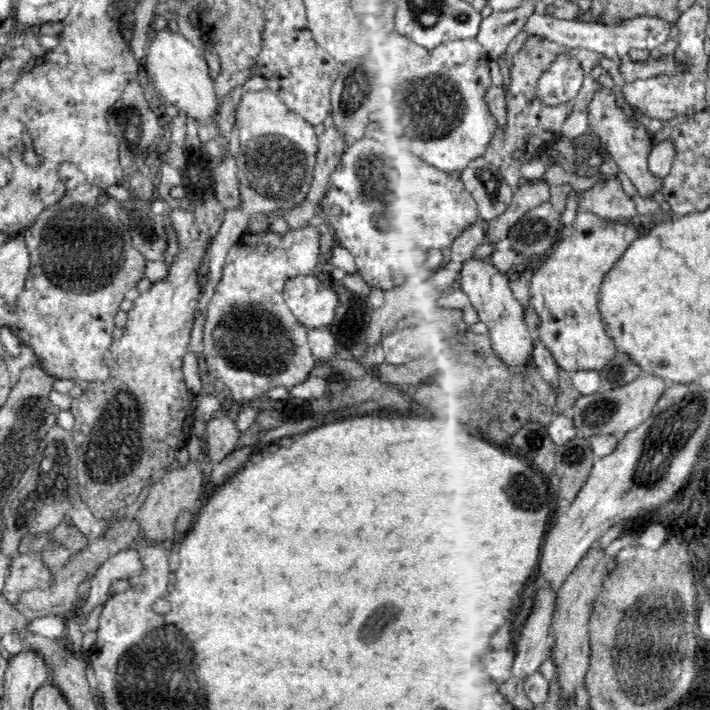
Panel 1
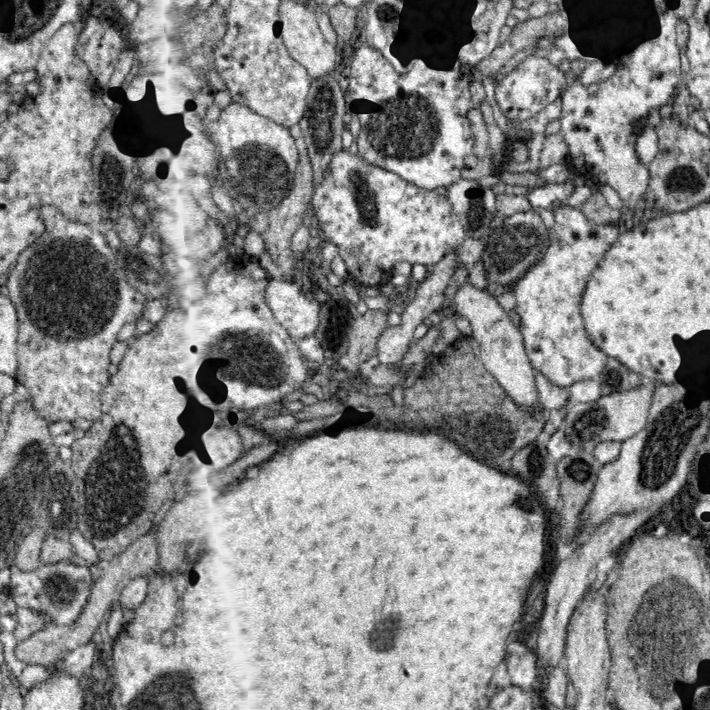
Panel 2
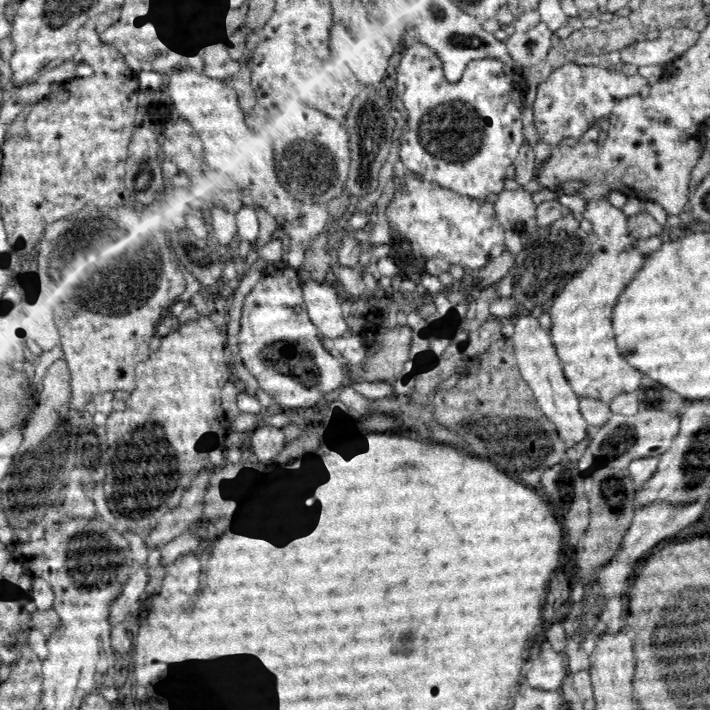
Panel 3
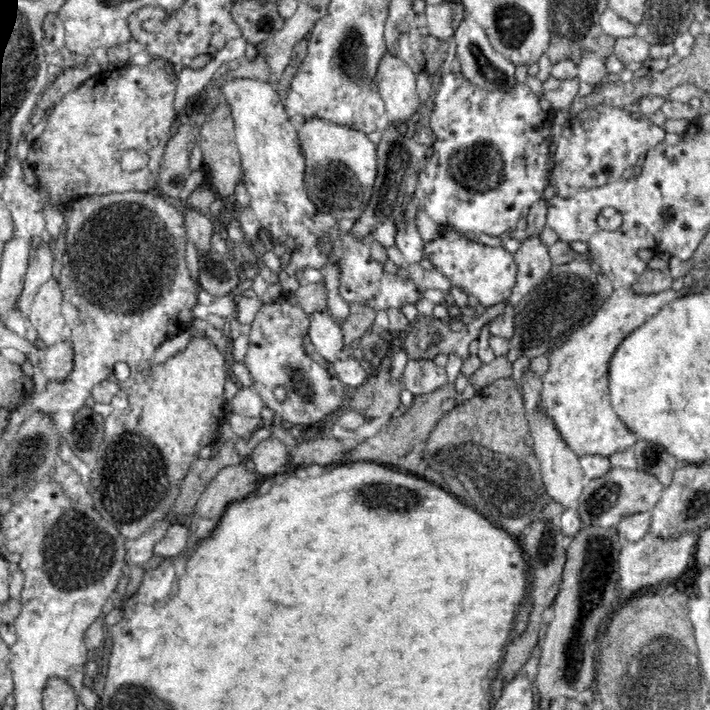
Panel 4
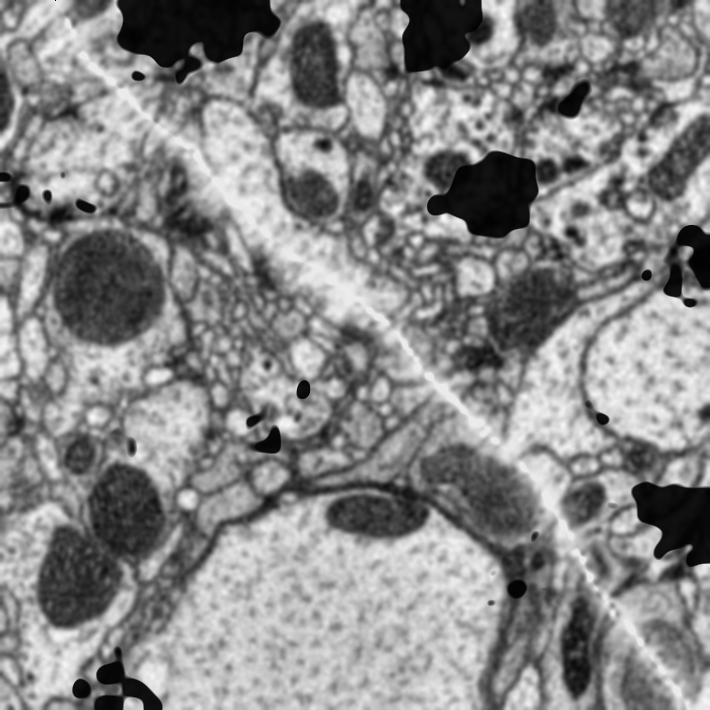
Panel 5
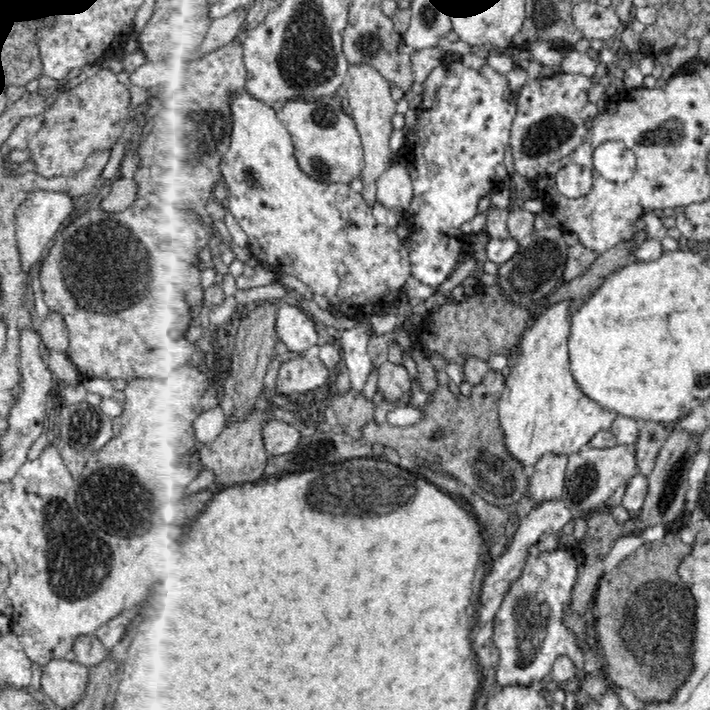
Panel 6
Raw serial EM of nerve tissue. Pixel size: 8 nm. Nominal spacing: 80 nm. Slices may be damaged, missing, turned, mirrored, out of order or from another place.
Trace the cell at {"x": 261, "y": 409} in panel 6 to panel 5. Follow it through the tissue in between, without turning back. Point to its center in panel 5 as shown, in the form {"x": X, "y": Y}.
{"x": 238, "y": 501}

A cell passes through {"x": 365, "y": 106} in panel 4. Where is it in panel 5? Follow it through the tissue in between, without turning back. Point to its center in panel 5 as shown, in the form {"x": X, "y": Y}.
{"x": 302, "y": 84}

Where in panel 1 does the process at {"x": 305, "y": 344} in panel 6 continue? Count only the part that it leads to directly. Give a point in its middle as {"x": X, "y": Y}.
{"x": 314, "y": 302}

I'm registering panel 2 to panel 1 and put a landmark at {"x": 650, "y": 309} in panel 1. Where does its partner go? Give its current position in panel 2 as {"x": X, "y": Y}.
{"x": 638, "y": 306}

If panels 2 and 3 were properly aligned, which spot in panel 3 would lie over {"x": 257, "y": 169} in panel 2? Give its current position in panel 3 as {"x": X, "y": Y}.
{"x": 300, "y": 162}

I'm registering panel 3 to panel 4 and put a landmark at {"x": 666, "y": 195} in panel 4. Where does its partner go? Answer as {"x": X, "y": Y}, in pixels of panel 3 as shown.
{"x": 647, "y": 145}

